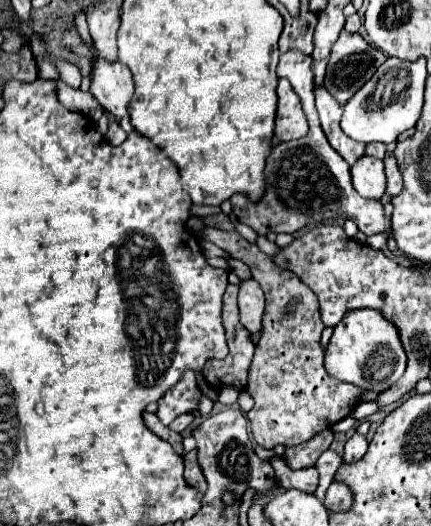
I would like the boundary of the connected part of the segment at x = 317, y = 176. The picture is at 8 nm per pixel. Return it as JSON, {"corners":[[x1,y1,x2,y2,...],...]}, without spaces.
{"corners":[[298,49,282,53,280,65,278,65,278,77,286,77,292,83,296,95,302,101,304,111,308,111,308,115,310,115,310,131,300,141,278,143,272,149,270,159,266,163,266,195,264,195,264,199,258,203,250,203,248,197,242,197,242,195,232,197,230,203,234,209,234,217,240,223,252,227,258,235,270,233,272,227,274,227,274,233,290,233,292,235,292,233,304,229,306,225,326,221,326,219,344,217,344,219,352,219,366,237,386,233,388,249,394,255,406,257,394,241,392,223,390,223,390,217,386,217,382,203,368,201,356,193,356,189,352,187,352,181,350,181,348,163,328,145,328,139,324,137,324,131,320,129,318,113,314,107,314,79,312,79,310,65,312,65,310,55,306,55]]}

